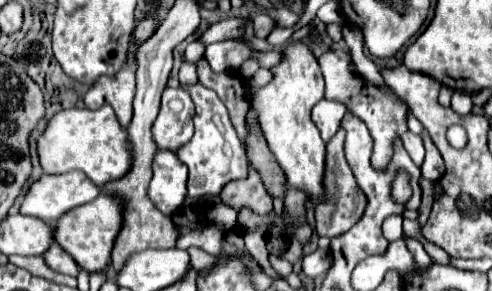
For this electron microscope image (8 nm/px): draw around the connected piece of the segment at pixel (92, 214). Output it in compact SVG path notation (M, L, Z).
M102 192L96 200L66 212L56 222L56 242L86 270L86 272L100 272L106 270L110 264L110 254L114 248L114 240L122 228L122 214L124 204L118 196Z

